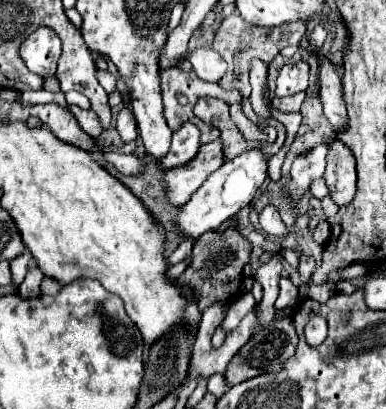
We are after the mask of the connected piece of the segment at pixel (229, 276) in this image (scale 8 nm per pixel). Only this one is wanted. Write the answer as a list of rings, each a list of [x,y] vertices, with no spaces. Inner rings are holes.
[[[233,228],[219,234],[219,232],[207,232],[199,236],[199,240],[193,246],[193,264],[177,278],[177,282],[185,282],[185,286],[191,286],[191,290],[197,294],[201,310],[217,300],[229,304],[235,296],[239,296],[241,290],[241,278],[243,278],[243,266],[249,264],[251,256],[251,244],[237,234]]]

